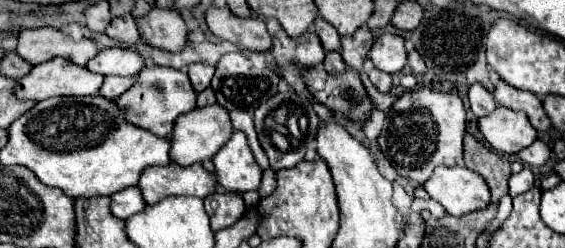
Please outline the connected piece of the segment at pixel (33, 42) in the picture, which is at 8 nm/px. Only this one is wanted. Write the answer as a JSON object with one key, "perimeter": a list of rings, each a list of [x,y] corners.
{"perimeter":[[[29,28],[21,30],[17,38],[17,54],[29,64],[41,64],[51,58],[65,58],[77,66],[85,66],[89,58],[97,54],[97,46],[93,40],[75,42],[69,34],[55,28]]]}

